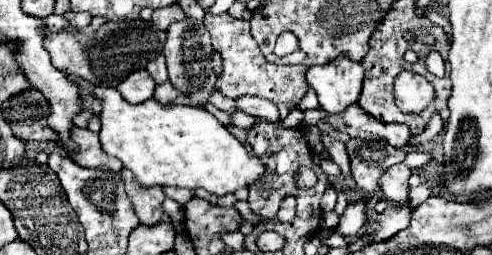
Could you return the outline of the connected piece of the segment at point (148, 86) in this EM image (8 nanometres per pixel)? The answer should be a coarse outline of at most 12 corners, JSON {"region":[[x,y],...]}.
{"region":[[147,70],[129,74],[117,90],[129,104],[153,96],[155,82]]}

